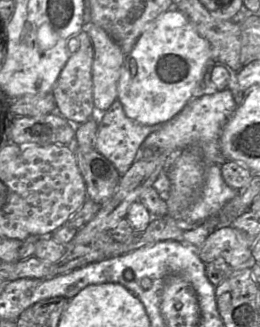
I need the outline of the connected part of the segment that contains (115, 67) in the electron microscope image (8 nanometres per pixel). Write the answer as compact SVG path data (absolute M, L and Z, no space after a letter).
M92 21L83 24L82 30L88 33L93 44L92 82L94 107L101 111L106 111L117 99L117 84L125 55L109 34Z

